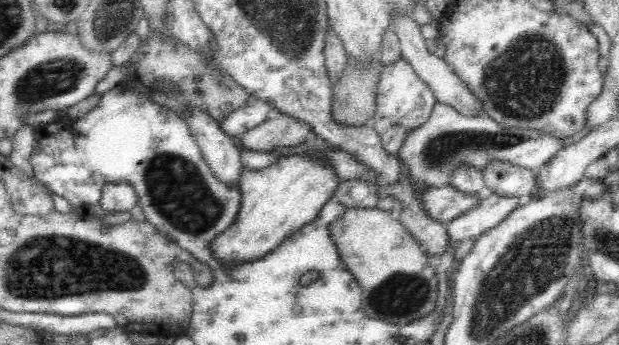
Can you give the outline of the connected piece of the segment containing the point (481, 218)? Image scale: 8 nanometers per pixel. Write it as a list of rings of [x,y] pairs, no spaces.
[[[487,194],[478,204],[446,224],[447,245],[455,247],[466,240],[477,240],[483,233],[497,227],[513,209],[521,204],[518,197]]]

